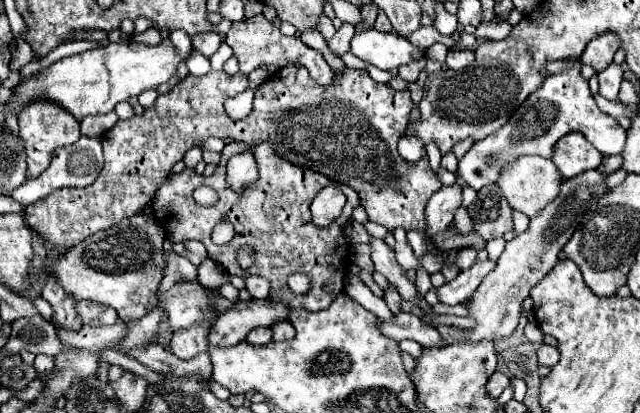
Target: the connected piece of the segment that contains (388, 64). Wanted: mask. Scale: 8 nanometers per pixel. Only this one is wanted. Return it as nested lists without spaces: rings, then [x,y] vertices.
[[[377,30],[355,34],[351,40],[351,52],[381,70],[399,68],[401,64],[425,58],[425,50],[413,46],[407,38],[401,38],[393,32],[387,34]]]

